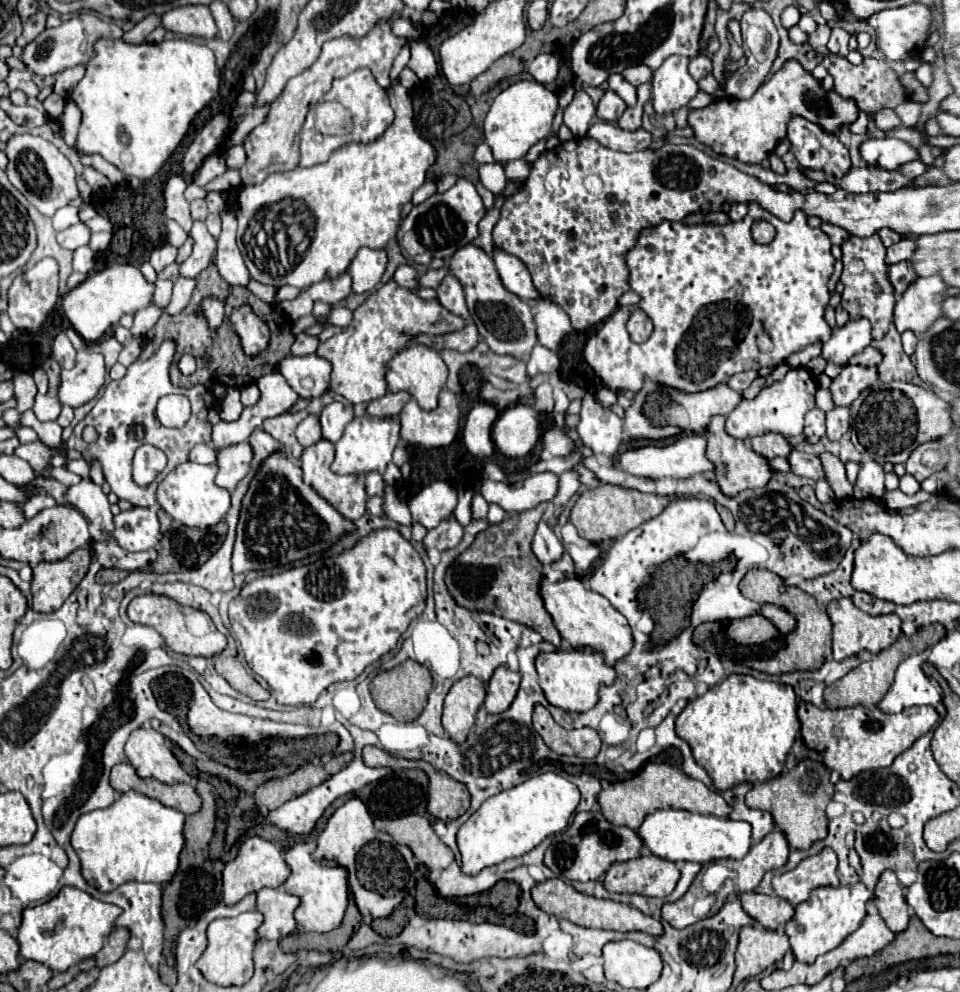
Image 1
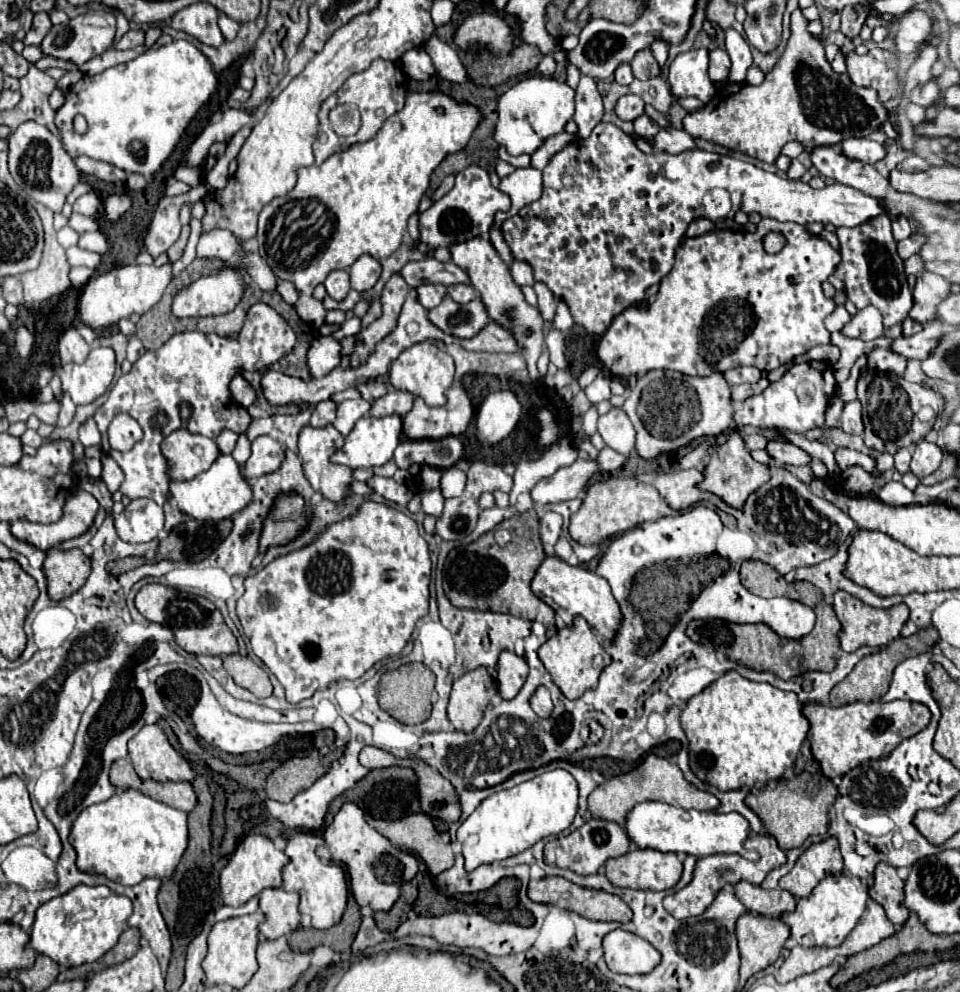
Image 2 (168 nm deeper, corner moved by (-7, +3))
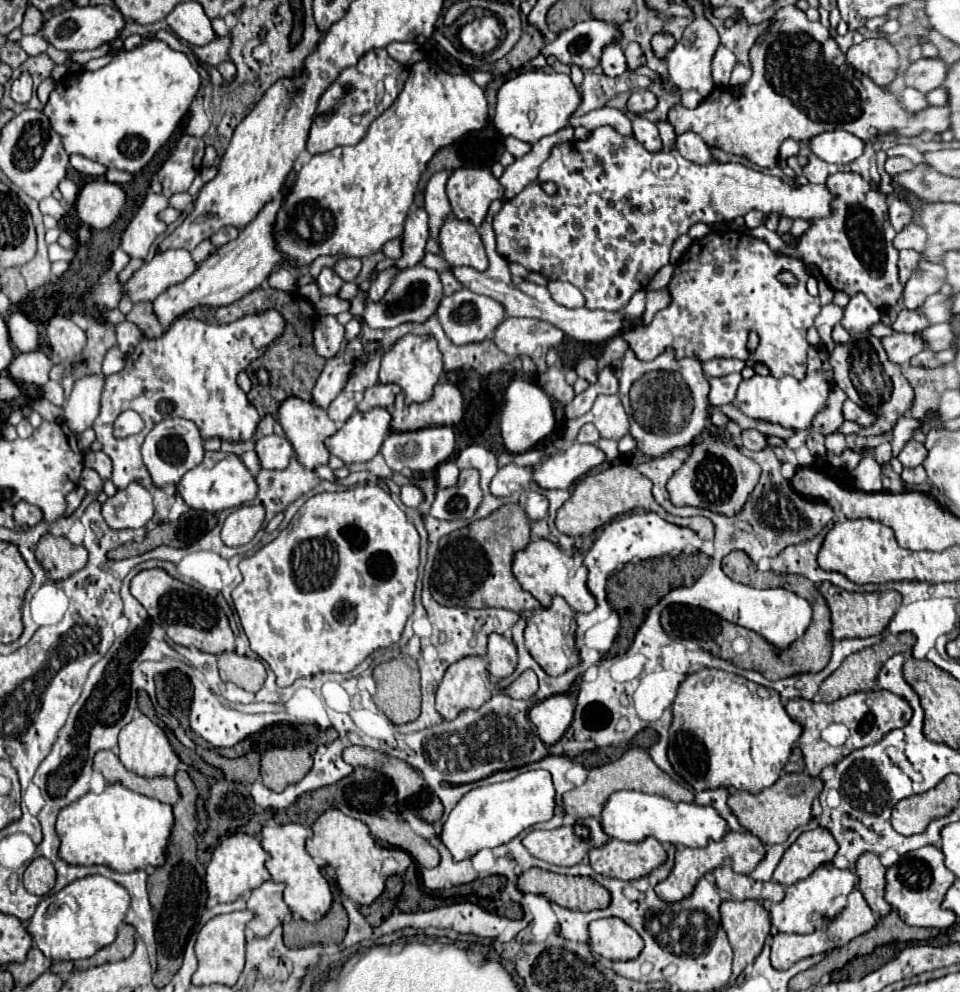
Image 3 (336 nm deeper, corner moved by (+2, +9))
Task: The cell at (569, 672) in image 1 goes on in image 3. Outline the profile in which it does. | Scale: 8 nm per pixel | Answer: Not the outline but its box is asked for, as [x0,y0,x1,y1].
[524,597,580,677]

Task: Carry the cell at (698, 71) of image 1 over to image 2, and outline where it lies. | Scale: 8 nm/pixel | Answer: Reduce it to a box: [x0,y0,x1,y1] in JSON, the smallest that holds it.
[709,49,731,83]

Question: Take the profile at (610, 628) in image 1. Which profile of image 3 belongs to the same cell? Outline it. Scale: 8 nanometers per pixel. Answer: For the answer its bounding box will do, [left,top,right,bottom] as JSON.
[512,539,596,613]

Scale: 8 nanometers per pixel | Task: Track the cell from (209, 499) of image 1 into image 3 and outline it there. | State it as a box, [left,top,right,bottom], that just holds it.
[176,451,256,511]

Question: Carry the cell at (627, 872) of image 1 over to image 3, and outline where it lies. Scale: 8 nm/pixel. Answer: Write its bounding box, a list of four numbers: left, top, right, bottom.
[588,837,666,881]

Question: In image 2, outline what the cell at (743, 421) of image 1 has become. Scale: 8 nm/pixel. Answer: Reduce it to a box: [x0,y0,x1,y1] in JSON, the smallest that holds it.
[735,361,835,433]

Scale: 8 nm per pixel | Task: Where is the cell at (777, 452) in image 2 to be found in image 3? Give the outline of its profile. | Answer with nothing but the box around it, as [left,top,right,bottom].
[742,429,768,451]

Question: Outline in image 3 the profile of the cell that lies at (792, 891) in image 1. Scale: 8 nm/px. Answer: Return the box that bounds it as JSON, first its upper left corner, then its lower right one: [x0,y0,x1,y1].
[774,827,838,885]

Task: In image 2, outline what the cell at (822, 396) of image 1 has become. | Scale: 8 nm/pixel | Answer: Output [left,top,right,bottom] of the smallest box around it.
[837,355,867,401]

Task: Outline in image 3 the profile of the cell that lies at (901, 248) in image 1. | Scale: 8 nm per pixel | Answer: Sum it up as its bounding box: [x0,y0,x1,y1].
[894,223,926,253]

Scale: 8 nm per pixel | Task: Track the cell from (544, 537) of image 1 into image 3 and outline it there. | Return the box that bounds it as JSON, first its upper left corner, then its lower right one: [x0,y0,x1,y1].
[524,491,548,523]

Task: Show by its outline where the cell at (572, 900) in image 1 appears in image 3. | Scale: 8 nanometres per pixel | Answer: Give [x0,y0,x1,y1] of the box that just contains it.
[518,869,610,911]

